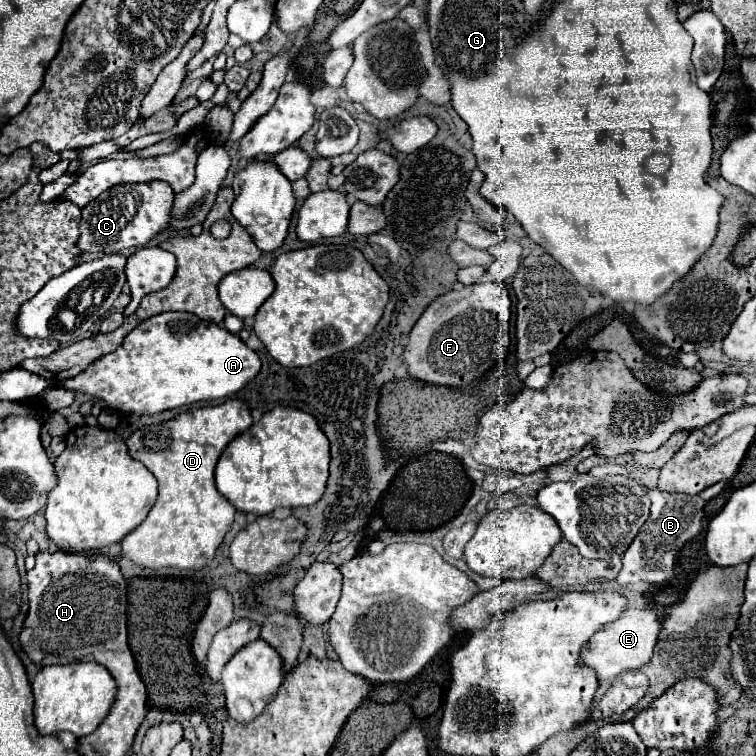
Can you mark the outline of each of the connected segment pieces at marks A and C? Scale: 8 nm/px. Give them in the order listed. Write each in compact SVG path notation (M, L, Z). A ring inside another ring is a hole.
M170 311L142 321L124 337L116 351L60 385L98 397L120 415L154 415L176 407L234 397L258 377L260 369L260 357L238 335L192 313Z
M164 181L124 183L108 189L82 209L78 249L82 253L120 253L124 249L146 247L172 221L174 191Z

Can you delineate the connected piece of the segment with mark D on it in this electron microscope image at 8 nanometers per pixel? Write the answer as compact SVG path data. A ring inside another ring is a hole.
M230 399L222 405L212 405L212 407L208 405L208 407L184 411L176 419L142 427L130 435L130 439L126 441L130 455L140 463L144 463L160 485L158 499L150 509L148 517L144 519L144 523L140 523L134 531L130 531L122 539L122 553L130 561L146 569L164 569L164 567L202 569L212 563L214 553L220 547L224 535L230 531L236 513L236 509L218 493L214 485L214 469L224 447L228 447L228 443L236 439L240 433L244 433L250 425L252 425L252 417L248 405L238 399Z

